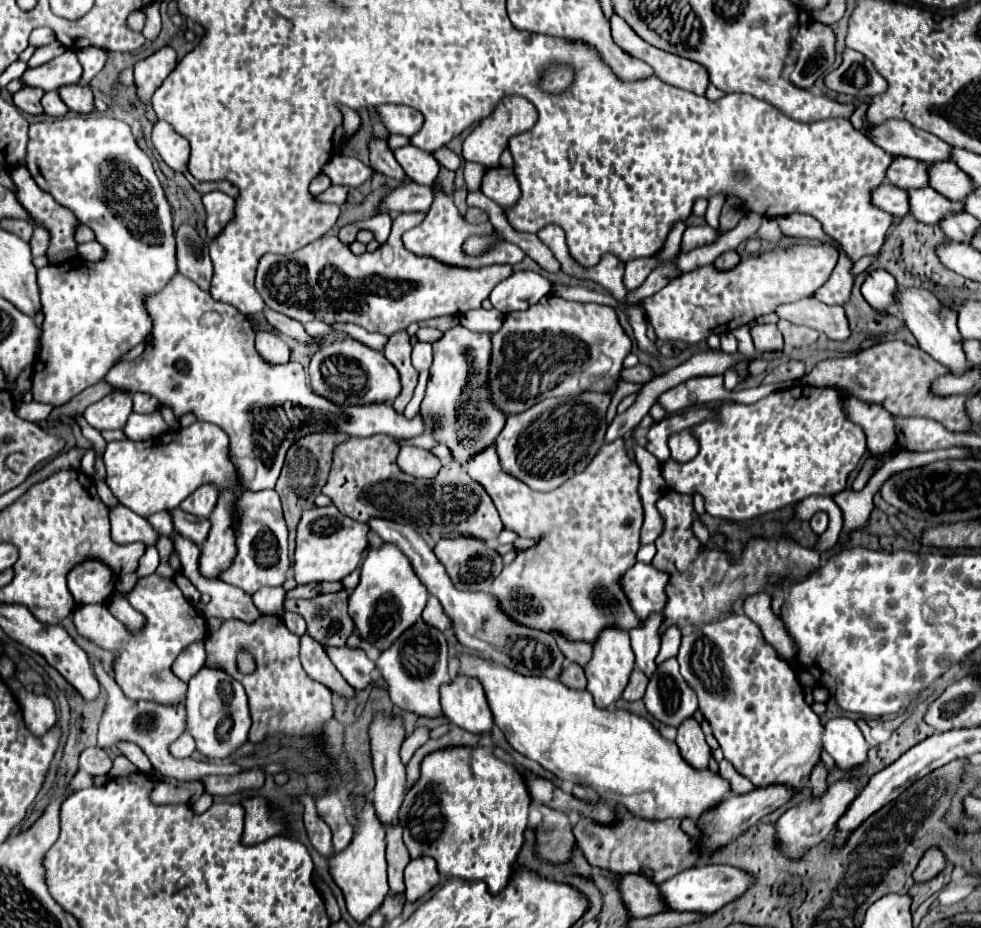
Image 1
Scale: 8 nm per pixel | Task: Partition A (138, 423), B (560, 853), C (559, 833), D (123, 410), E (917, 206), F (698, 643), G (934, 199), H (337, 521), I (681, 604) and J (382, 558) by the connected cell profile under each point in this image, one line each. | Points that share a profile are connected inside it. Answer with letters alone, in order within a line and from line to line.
A
B C
D
E G
F
H
I
J

